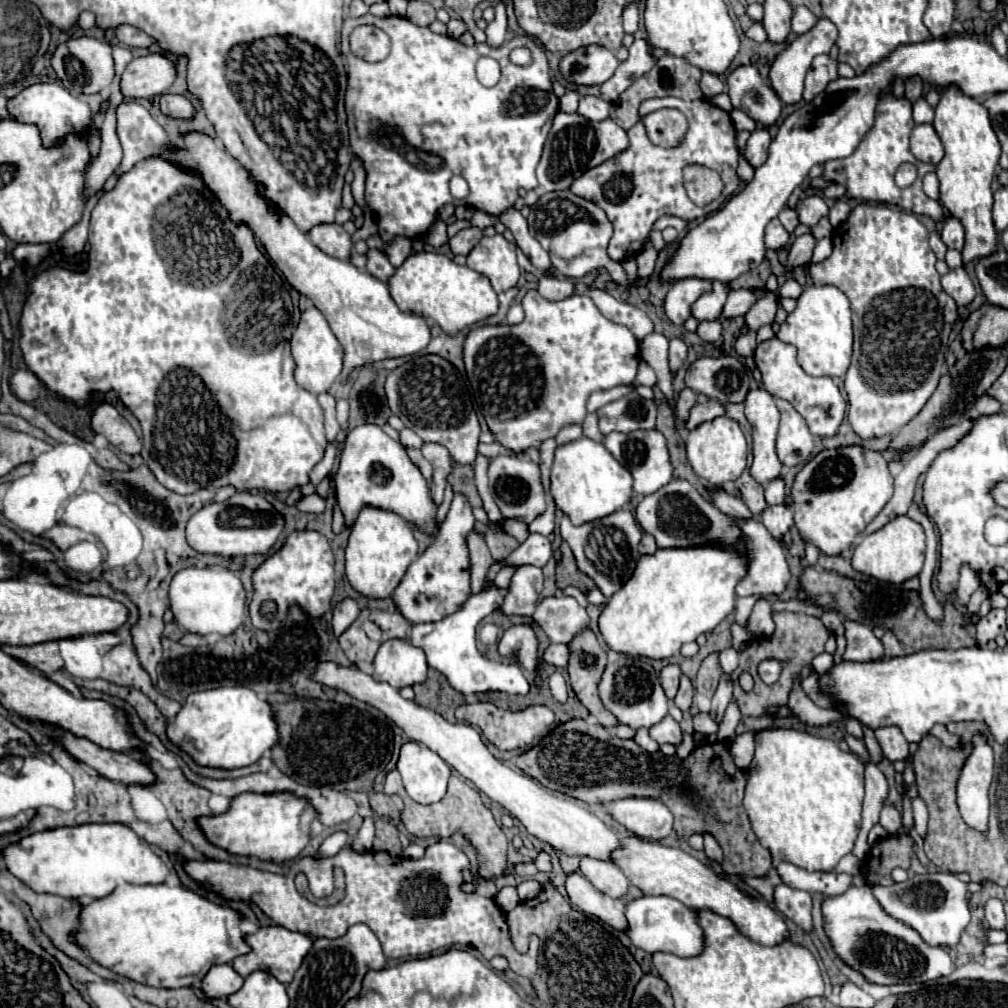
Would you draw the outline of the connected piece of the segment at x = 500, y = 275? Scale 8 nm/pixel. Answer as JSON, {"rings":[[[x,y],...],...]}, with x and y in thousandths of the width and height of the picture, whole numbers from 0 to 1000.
{"rings":[[[494,231],[476,237],[476,241],[464,251],[464,265],[482,273],[492,291],[510,285],[516,275],[512,243]]]}

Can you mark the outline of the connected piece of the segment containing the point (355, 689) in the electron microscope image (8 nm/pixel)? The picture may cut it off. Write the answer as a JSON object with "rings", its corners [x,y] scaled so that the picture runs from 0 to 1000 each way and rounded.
{"rings":[[[315,658],[313,664],[310,666],[308,674],[323,680],[327,684],[335,684],[335,686],[379,705],[409,735],[421,737],[425,743],[429,743],[433,749],[437,749],[448,763],[452,763],[460,773],[468,775],[488,795],[492,795],[500,803],[504,803],[522,820],[522,824],[528,830],[542,834],[550,842],[560,844],[562,848],[571,848],[571,850],[583,848],[589,852],[605,852],[605,844],[615,839],[617,830],[627,828],[616,818],[606,821],[597,816],[591,809],[587,809],[585,805],[572,799],[572,796],[576,796],[575,794],[544,783],[516,763],[510,765],[510,763],[502,761],[498,755],[494,755],[484,745],[484,741],[478,737],[476,727],[472,723],[468,723],[468,719],[444,717],[433,705],[423,703],[423,701],[415,699],[413,695],[401,693],[395,688],[395,684],[387,682],[385,678],[373,678],[369,674],[369,670],[361,668],[353,660],[335,662],[335,658]]]}

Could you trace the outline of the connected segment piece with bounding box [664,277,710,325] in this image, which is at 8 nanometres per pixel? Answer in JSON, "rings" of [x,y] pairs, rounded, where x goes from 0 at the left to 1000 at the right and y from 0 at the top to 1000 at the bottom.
{"rings":[[[687,275],[669,281],[659,299],[659,309],[663,316],[671,322],[677,322],[685,314],[685,303],[700,289],[704,289],[704,279]]]}

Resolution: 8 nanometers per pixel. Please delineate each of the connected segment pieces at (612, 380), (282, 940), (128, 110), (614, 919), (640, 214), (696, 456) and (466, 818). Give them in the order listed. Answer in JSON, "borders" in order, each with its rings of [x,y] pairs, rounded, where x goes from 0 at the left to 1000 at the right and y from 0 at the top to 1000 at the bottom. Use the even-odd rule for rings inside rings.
{"borders":[[[[524,289],[522,295],[518,297],[522,301],[522,314],[518,320],[514,322],[482,322],[482,324],[474,324],[468,326],[460,338],[460,362],[462,362],[462,372],[464,378],[468,382],[470,388],[470,396],[474,400],[476,410],[480,412],[486,428],[492,432],[492,438],[496,438],[500,443],[508,445],[508,447],[520,447],[524,443],[534,443],[540,436],[550,434],[554,430],[554,426],[562,420],[577,420],[581,414],[581,398],[585,394],[587,388],[595,388],[595,386],[605,386],[611,382],[625,382],[631,374],[631,366],[635,360],[635,344],[633,344],[633,336],[627,332],[627,328],[619,322],[607,320],[605,316],[601,316],[593,305],[589,303],[589,299],[583,293],[567,293],[562,295],[558,299],[544,299],[540,295],[534,293],[534,289]],[[506,334],[518,338],[518,340],[506,340]]],[[[260,920],[258,924],[250,926],[250,928],[244,928],[244,934],[246,938],[250,939],[250,943],[246,947],[238,947],[236,951],[230,953],[230,959],[240,967],[248,967],[250,963],[266,963],[268,967],[272,967],[274,971],[278,971],[280,975],[288,975],[294,961],[298,959],[300,951],[304,949],[304,945],[308,943],[308,939],[315,934],[313,930],[310,928],[304,928],[304,926],[296,926],[296,924],[288,924],[284,920]]],[[[123,100],[115,108],[117,116],[117,138],[123,148],[123,158],[115,172],[103,182],[103,189],[109,189],[117,176],[129,170],[137,160],[145,158],[147,154],[165,150],[171,140],[165,130],[153,120],[153,116],[135,100]]],[[[563,866],[562,870],[562,884],[565,894],[579,906],[591,908],[601,918],[619,924],[621,910],[619,910],[619,892],[609,892],[597,884],[593,884],[579,868]]],[[[657,96],[657,98],[641,98],[635,104],[635,116],[641,116],[643,112],[659,106],[673,108],[683,118],[683,130],[673,146],[667,146],[667,148],[649,146],[649,142],[641,134],[637,120],[633,120],[627,128],[623,128],[625,146],[621,150],[615,150],[609,158],[603,158],[601,162],[581,170],[567,182],[567,191],[583,199],[589,199],[593,205],[601,209],[603,217],[607,219],[609,233],[605,237],[603,253],[611,259],[617,259],[623,253],[631,253],[637,247],[637,241],[645,231],[647,221],[653,215],[671,213],[679,219],[698,215],[700,211],[710,209],[716,203],[716,199],[724,195],[734,184],[734,176],[730,174],[730,166],[732,166],[732,146],[728,138],[730,130],[722,110],[708,106],[700,98],[677,100],[671,96]],[[687,162],[706,166],[708,170],[714,172],[718,180],[716,195],[702,201],[700,205],[688,203],[681,193],[681,188],[677,182],[677,170]]],[[[712,414],[712,416],[700,418],[700,420],[692,422],[688,428],[685,428],[681,434],[683,459],[687,461],[688,469],[694,475],[698,475],[710,483],[734,473],[734,469],[740,463],[740,447],[742,447],[742,439],[740,439],[740,434],[738,434],[734,422],[722,414]]],[[[391,763],[391,765],[387,765],[383,769],[381,787],[393,787],[393,789],[399,791],[401,803],[399,803],[397,811],[399,811],[399,816],[403,818],[403,822],[409,828],[413,828],[413,830],[437,830],[437,832],[440,832],[440,830],[446,830],[448,826],[456,824],[474,842],[474,848],[476,848],[476,862],[474,862],[474,866],[476,868],[480,868],[480,870],[492,870],[492,868],[500,866],[504,834],[502,834],[498,822],[494,820],[494,816],[490,814],[486,803],[480,801],[480,797],[476,793],[476,787],[466,777],[462,777],[460,773],[448,769],[446,777],[444,777],[444,787],[440,789],[438,795],[429,797],[429,799],[417,799],[417,797],[411,797],[403,789],[399,773],[397,773],[395,765]]]]}

